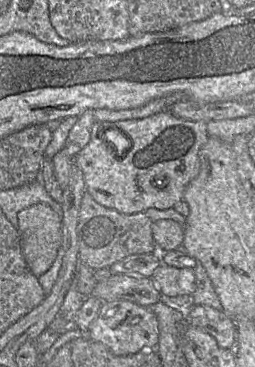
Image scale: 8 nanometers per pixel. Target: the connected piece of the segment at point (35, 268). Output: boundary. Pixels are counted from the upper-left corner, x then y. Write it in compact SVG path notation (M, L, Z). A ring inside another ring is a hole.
M36 204L18 214L21 246L29 270L36 277L45 274L57 258L63 242L63 217L47 204Z

